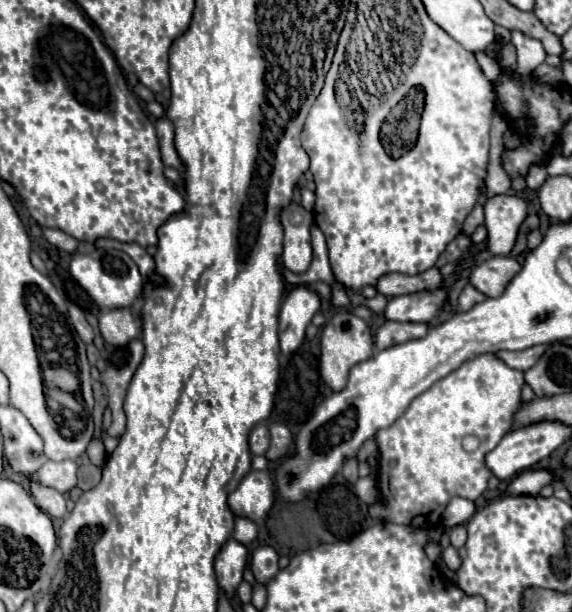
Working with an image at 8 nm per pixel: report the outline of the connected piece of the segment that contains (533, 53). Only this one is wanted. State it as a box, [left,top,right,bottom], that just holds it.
[510,31,547,76]

